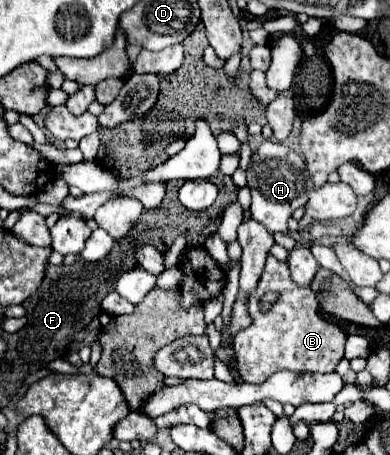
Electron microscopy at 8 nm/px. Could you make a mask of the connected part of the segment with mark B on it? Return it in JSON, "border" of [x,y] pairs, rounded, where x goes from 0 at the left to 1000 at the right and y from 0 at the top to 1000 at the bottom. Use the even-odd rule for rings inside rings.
{"border":[[[690,558],[674,611],[664,615],[664,637],[644,646],[638,664],[649,708],[633,725],[618,725],[603,738],[618,831],[638,844],[674,844],[695,822],[726,809],[756,818],[859,818],[859,804],[882,787],[890,736],[859,712],[838,708],[818,686],[823,677],[808,646],[792,633],[756,629],[741,607],[741,585]],[[679,642],[710,642],[715,655],[685,686],[669,686],[669,651]]]}

